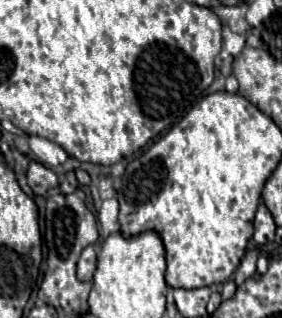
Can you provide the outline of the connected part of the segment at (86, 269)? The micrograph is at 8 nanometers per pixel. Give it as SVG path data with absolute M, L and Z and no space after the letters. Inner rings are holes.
M86 247L78 261L78 279L92 281L94 271L96 271L96 251L94 251L94 247Z

